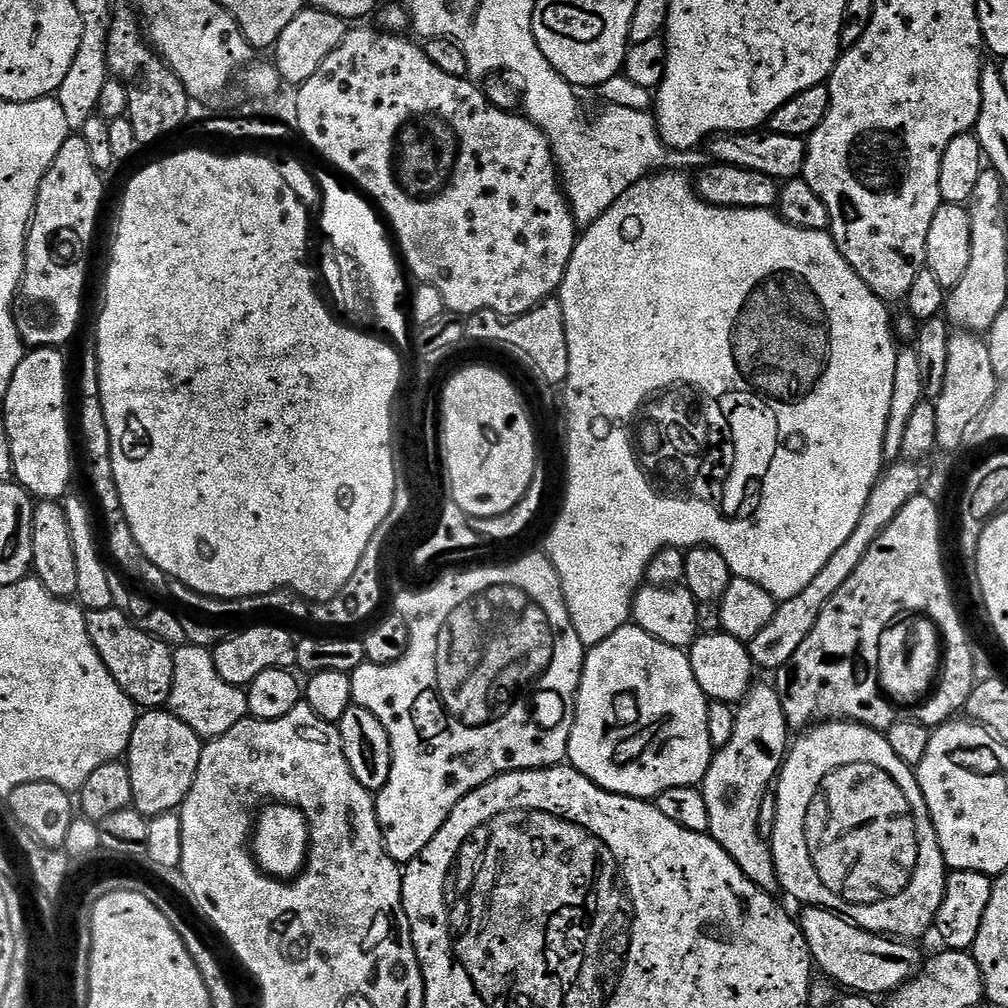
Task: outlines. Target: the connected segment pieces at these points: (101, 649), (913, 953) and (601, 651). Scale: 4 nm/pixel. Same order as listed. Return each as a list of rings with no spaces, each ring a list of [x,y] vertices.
[[[113,606],[106,610],[88,612],[86,630],[106,670],[110,670],[114,682],[122,686],[122,690],[131,700],[148,710],[167,705],[170,690],[174,686],[173,649],[158,638],[146,634],[146,630],[142,630],[139,623],[123,607]]]
[[[808,906],[803,911],[798,916],[798,923],[808,948],[812,951],[815,967],[819,971],[821,968],[830,979],[837,980],[844,990],[851,990],[856,994],[890,994],[912,979],[921,967],[922,955],[912,945],[915,943],[887,934],[867,932],[865,928],[859,928],[829,908]]]
[[[628,622],[625,628],[616,628],[605,640],[587,649],[584,657],[584,669],[576,695],[576,716],[572,720],[572,729],[568,739],[567,763],[577,768],[586,778],[590,778],[599,788],[613,792],[619,796],[632,796],[636,800],[655,801],[660,793],[678,786],[696,786],[703,781],[708,768],[712,764],[714,745],[708,729],[708,705],[710,701],[704,695],[702,686],[698,686],[698,678],[694,678],[694,670],[688,661],[688,653],[683,648],[675,648],[650,634],[637,628],[635,623]]]

